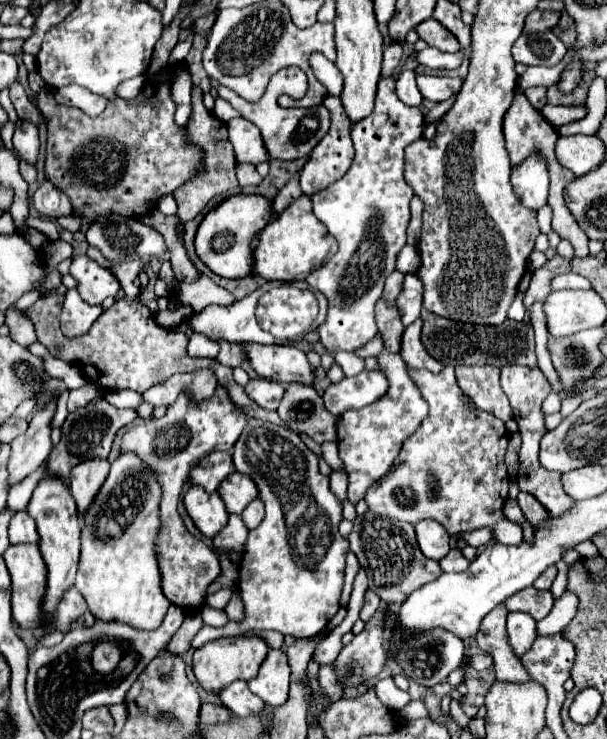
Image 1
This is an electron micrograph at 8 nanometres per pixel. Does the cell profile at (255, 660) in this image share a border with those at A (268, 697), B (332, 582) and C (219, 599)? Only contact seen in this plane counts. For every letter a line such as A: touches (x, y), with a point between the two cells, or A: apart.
A: touches (260, 666)
B: touches (220, 638)
C: apart

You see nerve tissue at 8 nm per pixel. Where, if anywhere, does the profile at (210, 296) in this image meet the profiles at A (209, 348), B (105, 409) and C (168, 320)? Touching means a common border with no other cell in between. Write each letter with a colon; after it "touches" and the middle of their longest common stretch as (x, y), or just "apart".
A: apart
B: apart
C: touches (190, 305)

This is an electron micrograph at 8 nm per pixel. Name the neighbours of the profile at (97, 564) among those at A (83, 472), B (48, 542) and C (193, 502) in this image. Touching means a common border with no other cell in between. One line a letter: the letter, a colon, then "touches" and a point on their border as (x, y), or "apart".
A: touches (98, 490)
B: touches (80, 550)
C: apart

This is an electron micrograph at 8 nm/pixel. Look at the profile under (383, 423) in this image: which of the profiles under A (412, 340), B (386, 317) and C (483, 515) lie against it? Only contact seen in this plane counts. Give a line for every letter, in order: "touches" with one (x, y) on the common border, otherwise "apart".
A: touches (403, 360)
B: touches (391, 352)
C: touches (410, 434)

